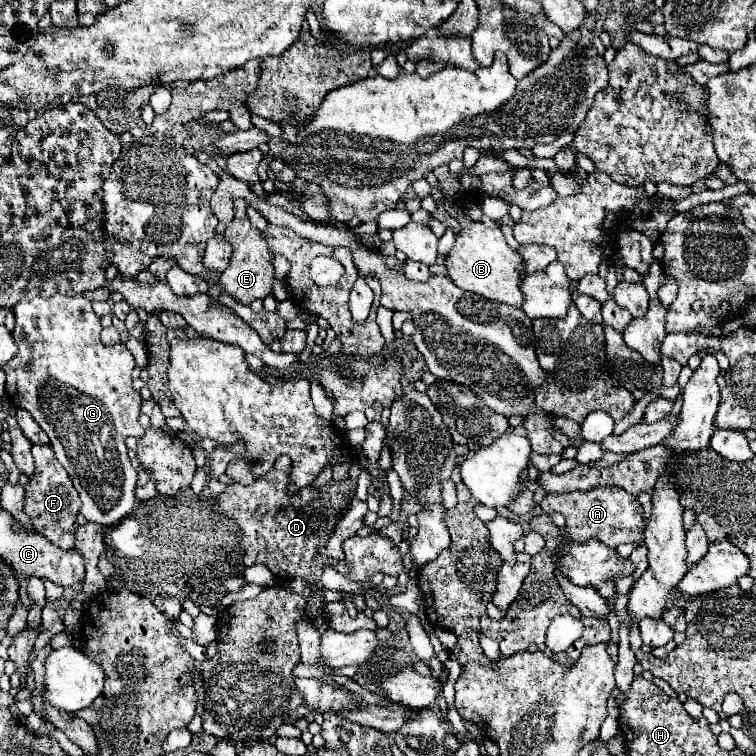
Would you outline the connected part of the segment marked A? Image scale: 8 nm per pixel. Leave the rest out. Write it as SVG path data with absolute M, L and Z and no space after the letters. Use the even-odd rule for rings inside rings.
M598 486L588 492L570 492L570 494L546 494L540 502L540 508L546 514L560 512L566 518L564 530L576 538L576 542L584 538L598 538L608 548L616 548L620 542L636 542L642 544L644 534L644 510L636 496L628 494L624 488L618 486Z

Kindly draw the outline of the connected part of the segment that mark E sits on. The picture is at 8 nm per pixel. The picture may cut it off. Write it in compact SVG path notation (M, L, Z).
M236 202L236 216L234 220L228 224L224 236L232 246L232 258L230 258L230 266L226 268L226 272L220 276L220 286L222 290L232 296L234 300L238 300L240 304L250 304L254 300L262 300L272 292L272 282L274 282L274 270L272 270L272 254L268 254L268 246L264 246L264 238L262 234L250 224L248 216L246 216L246 202Z

